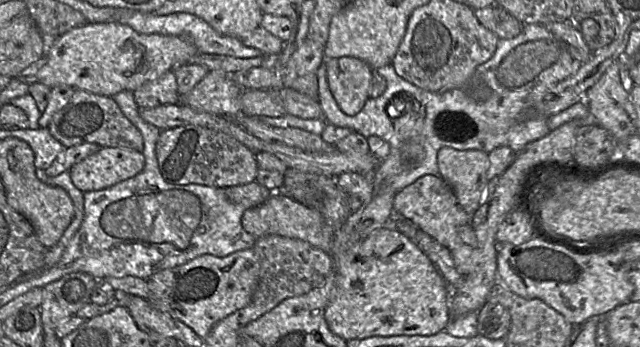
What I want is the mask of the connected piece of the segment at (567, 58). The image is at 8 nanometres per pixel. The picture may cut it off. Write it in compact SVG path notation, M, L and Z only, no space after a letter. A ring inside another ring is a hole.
M531 24L524 25L518 36L500 40L493 57L476 69L476 77L490 90L490 97L483 102L473 100L461 89L428 92L398 76L392 65L386 65L376 70L386 81L384 93L377 98L368 98L363 109L350 116L341 110L330 90L325 62L316 72L317 101L327 123L348 128L366 137L370 153L381 160L371 175L363 176L368 177L374 187L387 183L387 188L398 192L419 177L438 175L437 155L442 148L490 153L498 147L507 146L516 153L546 136L550 132L548 118L520 122L520 115L541 101L558 83L570 77L578 64L564 41L547 27ZM393 101L397 103L394 113L390 111ZM420 134L425 137L424 158L414 165L408 165L402 161L401 146L409 138Z

